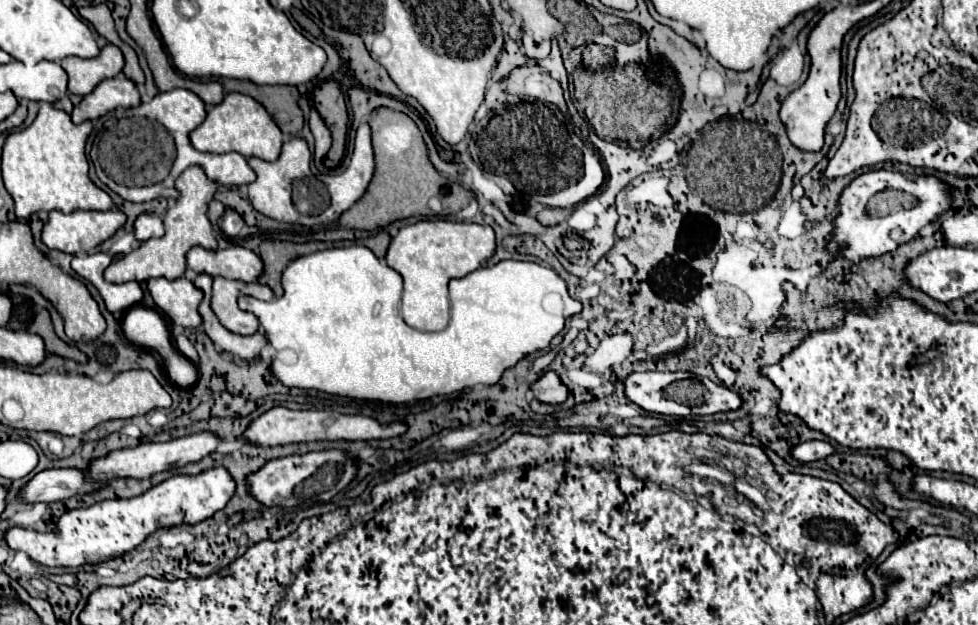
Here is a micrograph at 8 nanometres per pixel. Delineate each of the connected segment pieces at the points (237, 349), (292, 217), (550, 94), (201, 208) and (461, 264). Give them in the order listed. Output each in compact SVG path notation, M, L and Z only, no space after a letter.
M199 274L195 280L195 286L199 290L203 290L203 302L199 305L199 314L203 318L203 328L205 328L207 336L213 340L215 346L229 352L231 356L243 358L243 360L253 360L259 354L259 350L265 346L265 336L259 332L251 334L251 336L241 336L241 334L227 330L225 326L221 326L221 322L217 320L217 316L211 310L212 283L212 277L207 274Z
M291 138L289 142L283 144L283 156L279 156L275 162L265 162L261 158L249 158L247 162L257 174L257 180L253 184L247 184L249 200L253 208L273 220L299 224L299 212L291 200L291 188L293 188L293 180L311 176L311 170L309 170L311 152L309 152L307 142L303 138Z
M519 66L507 78L507 90L517 96L535 98L541 102L551 102L559 110L567 112L567 104L563 100L563 90L557 80L553 80L541 66Z
M189 166L175 182L175 190L179 196L175 198L175 204L165 210L163 214L163 226L165 234L161 238L149 238L145 240L137 250L125 254L119 260L113 260L109 268L105 270L105 280L113 284L123 284L129 280L135 282L145 282L149 278L167 278L167 280L177 280L183 276L187 262L185 254L193 246L203 246L207 250L217 250L217 240L213 236L211 222L207 218L209 202L213 200L215 192L219 190L219 184L211 178L207 178L205 170L201 166Z
M429 219L401 228L391 240L385 260L403 276L405 282L401 300L401 316L405 324L423 332L443 330L449 324L449 280L481 268L493 254L495 232L491 226Z

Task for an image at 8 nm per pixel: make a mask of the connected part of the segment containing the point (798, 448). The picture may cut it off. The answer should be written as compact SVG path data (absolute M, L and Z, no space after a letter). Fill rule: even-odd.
M821 440L801 442L801 444L795 444L795 446L791 448L791 456L801 463L823 460L833 453L834 448L832 445L828 442L821 442Z

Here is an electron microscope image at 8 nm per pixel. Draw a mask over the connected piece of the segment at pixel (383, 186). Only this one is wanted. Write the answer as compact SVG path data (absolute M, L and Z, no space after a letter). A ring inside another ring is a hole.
M377 108L369 118L369 126L373 132L375 174L363 198L339 216L339 226L375 230L409 216L431 216L433 210L429 208L429 200L433 196L441 198L445 214L455 214L469 204L473 192L465 190L459 184L451 184L445 176L441 176L435 170L435 166L429 162L427 146L421 138L421 132L407 114L389 108ZM443 186L451 186L449 196L441 196Z

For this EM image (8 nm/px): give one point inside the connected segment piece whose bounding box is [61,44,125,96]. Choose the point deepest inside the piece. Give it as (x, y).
(84, 75)

